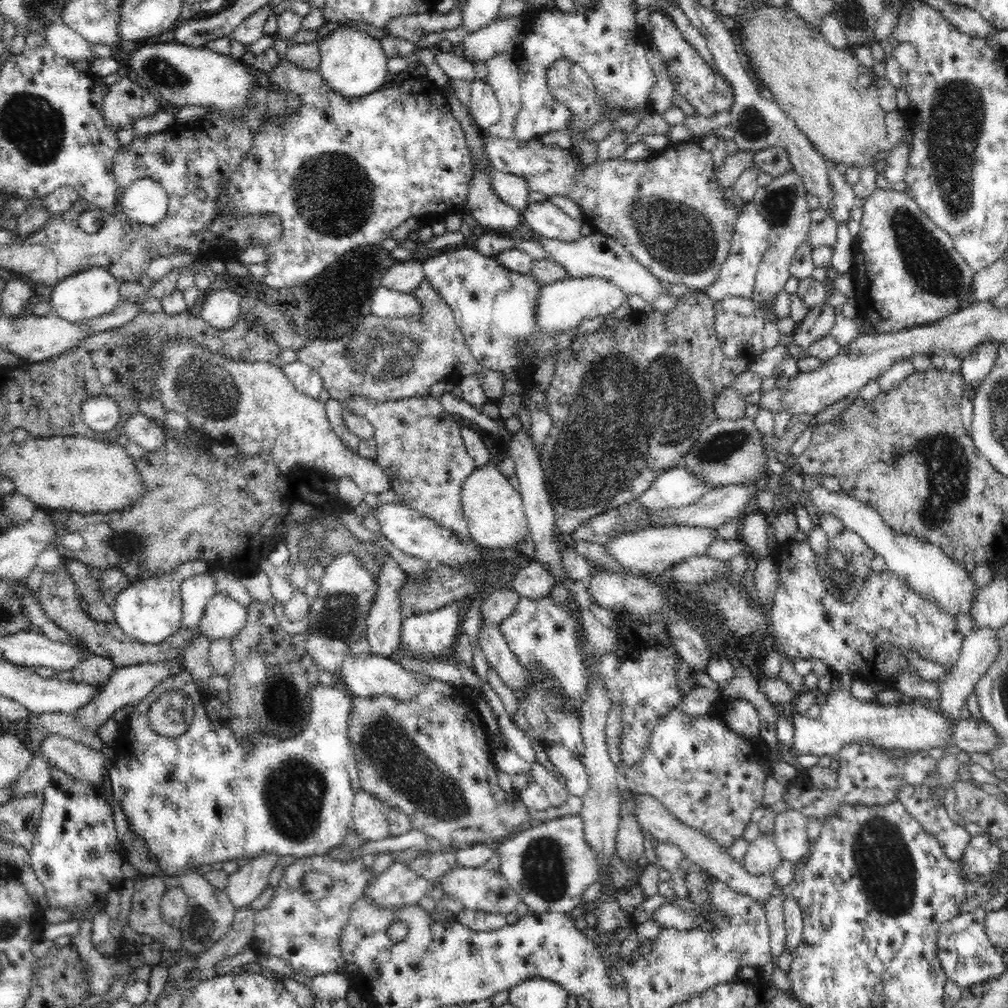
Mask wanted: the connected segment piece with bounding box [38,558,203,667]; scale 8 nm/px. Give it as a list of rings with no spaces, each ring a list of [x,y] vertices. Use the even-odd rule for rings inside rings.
[[[62,558],[62,562],[60,564],[58,564],[58,566],[56,566],[56,568],[52,571],[52,572],[49,572],[47,575],[44,575],[42,577],[42,580],[41,580],[41,587],[40,587],[40,594],[38,594],[38,604],[40,607],[42,607],[42,611],[44,611],[44,613],[46,613],[46,615],[48,615],[48,617],[50,617],[50,619],[52,619],[52,621],[54,621],[54,623],[56,623],[56,625],[58,625],[58,627],[62,627],[62,629],[68,631],[68,633],[70,633],[70,635],[72,635],[72,637],[78,639],[78,641],[80,641],[80,643],[84,643],[84,645],[86,645],[86,648],[87,650],[91,653],[91,654],[94,654],[94,655],[98,655],[98,656],[101,656],[101,657],[104,657],[104,658],[108,658],[110,659],[117,667],[123,667],[123,666],[134,666],[134,665],[140,665],[140,664],[156,664],[156,662],[170,662],[170,660],[179,660],[179,662],[183,662],[184,660],[184,650],[186,650],[186,647],[184,646],[188,646],[188,644],[190,644],[190,638],[192,638],[192,636],[194,636],[194,634],[196,634],[196,632],[200,633],[200,635],[203,635],[201,634],[201,632],[199,632],[199,627],[194,627],[194,628],[184,628],[182,627],[180,630],[178,630],[178,632],[176,632],[175,635],[172,635],[170,638],[167,638],[166,640],[163,640],[162,642],[160,642],[160,644],[144,644],[144,643],[141,643],[140,641],[138,640],[134,640],[134,639],[131,639],[130,637],[126,636],[126,634],[124,634],[124,631],[122,631],[122,629],[116,624],[116,622],[114,624],[110,624],[110,623],[104,623],[104,622],[96,622],[95,620],[92,620],[90,617],[89,617],[89,614],[84,611],[84,609],[82,609],[81,604],[79,603],[80,602],[80,594],[78,592],[78,589],[76,588],[76,583],[74,582],[74,579],[72,579],[72,577],[68,574],[68,571],[66,571],[66,565],[64,565],[64,560]]]

